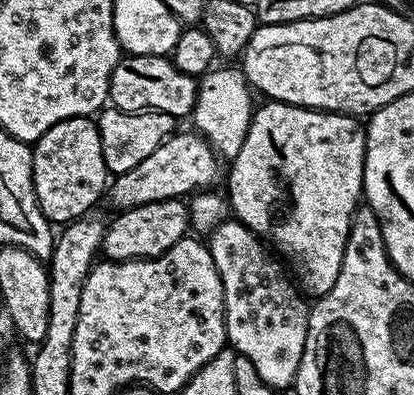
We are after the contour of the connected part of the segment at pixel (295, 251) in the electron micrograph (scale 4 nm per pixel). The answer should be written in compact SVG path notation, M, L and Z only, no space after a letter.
M267 100L262 104L255 108L254 118L250 120L248 135L244 139L240 151L229 162L230 197L228 193L228 205L232 210L233 216L242 221L251 231L263 239L269 238L272 245L272 240L274 240L275 246L273 245L273 248L284 258L289 272L300 286L303 294L317 299L323 297L324 294L332 289L332 283L336 283L336 275L340 275L340 263L344 259L344 247L348 243L350 224L364 197L362 176L364 175L364 163L366 162L366 130L363 122L358 122L361 120L349 113L324 113L320 109L305 109L299 105L289 105L283 101Z

